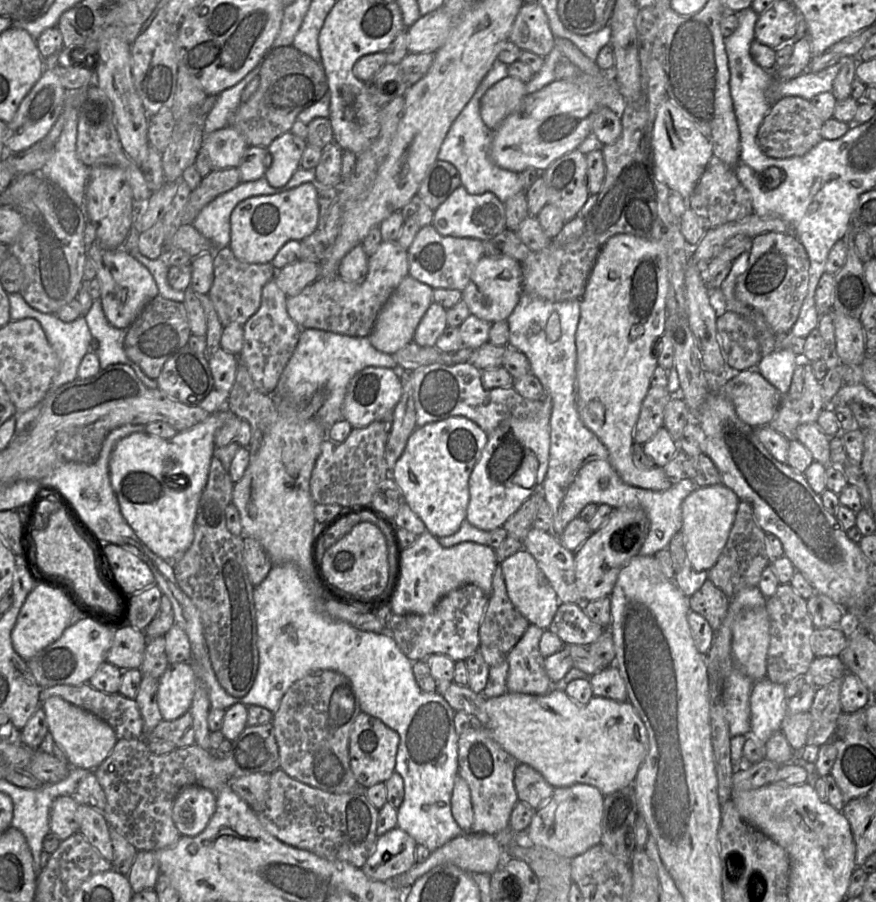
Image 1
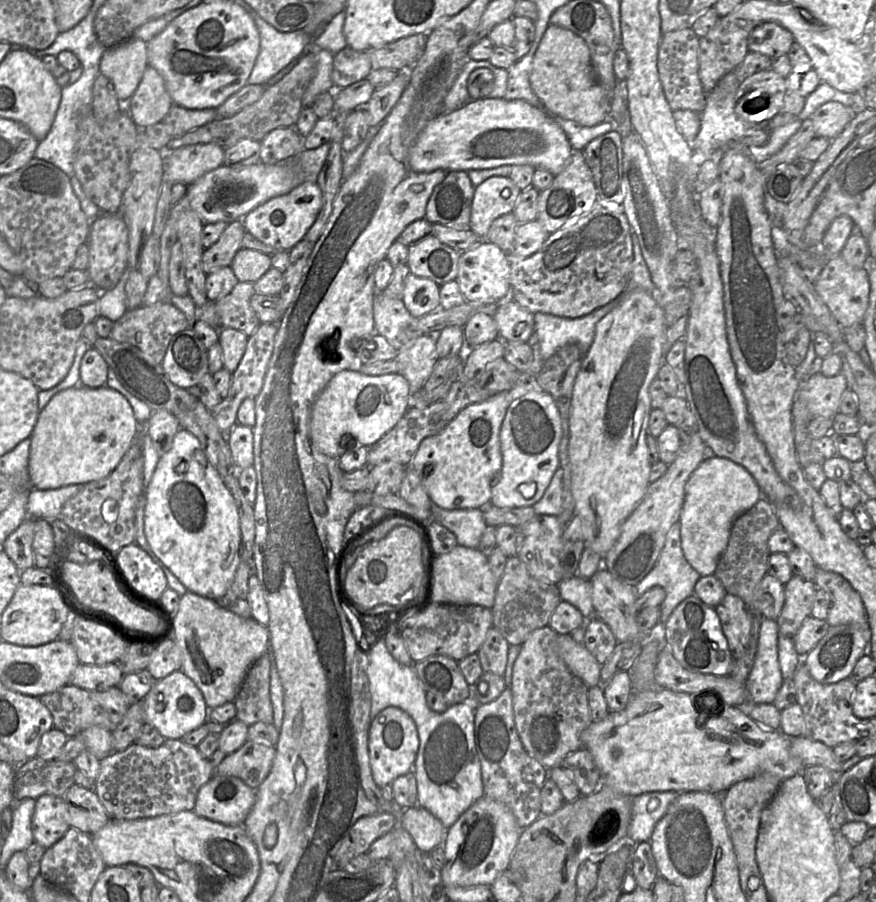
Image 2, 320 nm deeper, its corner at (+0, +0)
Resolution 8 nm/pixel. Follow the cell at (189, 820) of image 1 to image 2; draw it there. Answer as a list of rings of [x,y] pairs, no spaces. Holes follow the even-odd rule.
[[[214,776],[199,789],[193,811],[225,825],[243,824],[256,801],[256,790],[233,776]]]

